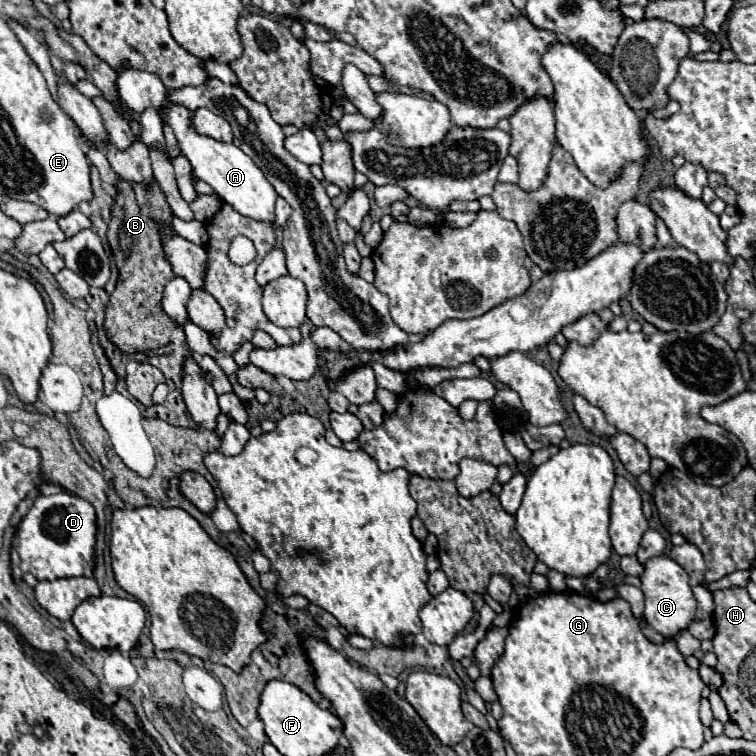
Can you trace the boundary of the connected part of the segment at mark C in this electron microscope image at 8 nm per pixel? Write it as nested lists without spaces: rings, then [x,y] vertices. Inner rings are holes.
[[[669,556],[647,560],[645,572],[641,574],[641,590],[645,594],[645,620],[655,632],[673,638],[677,632],[685,630],[691,624],[697,602],[693,598],[687,572],[675,560],[671,560]]]

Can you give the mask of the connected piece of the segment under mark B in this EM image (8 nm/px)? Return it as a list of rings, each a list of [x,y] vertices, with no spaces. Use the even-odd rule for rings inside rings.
[[[119,180],[119,196],[111,214],[107,238],[119,270],[119,280],[105,312],[105,330],[109,340],[125,354],[155,350],[171,342],[183,344],[183,330],[161,310],[163,288],[175,276],[161,252],[157,236],[157,220],[171,226],[171,208],[161,188],[157,182],[145,190],[137,184],[125,184],[125,180]]]

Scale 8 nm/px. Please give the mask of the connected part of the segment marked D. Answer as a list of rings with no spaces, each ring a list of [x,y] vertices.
[[[57,492],[37,496],[27,516],[21,520],[15,542],[21,556],[21,570],[33,572],[37,580],[57,580],[69,576],[83,576],[83,570],[93,562],[95,552],[95,508],[71,492]]]

